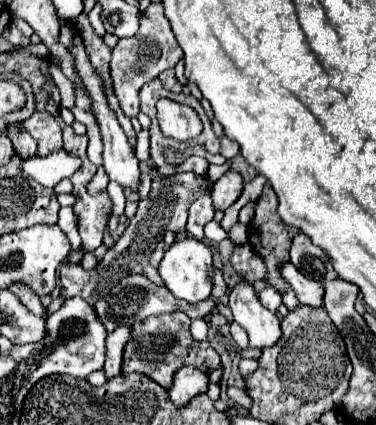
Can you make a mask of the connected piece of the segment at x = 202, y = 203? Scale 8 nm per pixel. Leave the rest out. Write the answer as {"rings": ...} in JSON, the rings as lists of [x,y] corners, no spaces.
{"rings":[[[200,196],[198,200],[194,200],[190,204],[190,210],[188,210],[188,226],[186,230],[202,240],[204,238],[204,226],[206,222],[210,222],[214,218],[214,206],[212,206],[212,198],[210,196]]]}

